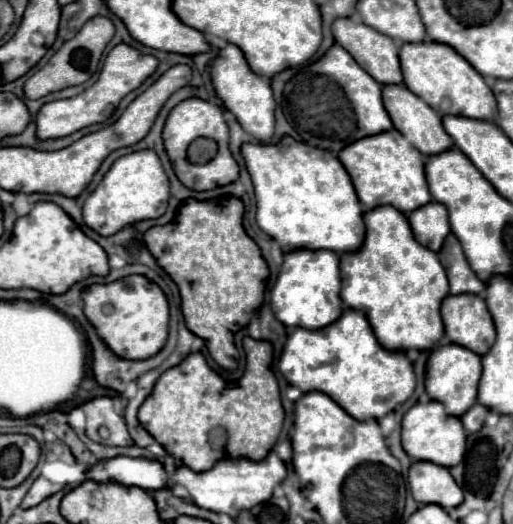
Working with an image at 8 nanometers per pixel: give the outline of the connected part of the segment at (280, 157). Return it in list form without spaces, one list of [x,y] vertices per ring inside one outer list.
[[[293,138],[279,144],[245,144],[241,148],[257,198],[257,224],[277,240],[283,252],[331,250],[357,252],[365,240],[363,206],[343,164],[319,148]]]

